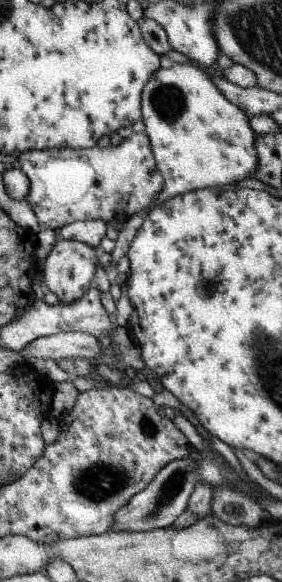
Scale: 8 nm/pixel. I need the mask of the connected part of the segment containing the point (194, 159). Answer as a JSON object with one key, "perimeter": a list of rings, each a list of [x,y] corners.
{"perimeter":[[[166,62],[155,71],[154,77],[148,81],[142,93],[142,119],[145,123],[146,135],[151,142],[151,150],[154,152],[158,168],[163,174],[163,191],[150,206],[146,206],[140,213],[122,222],[123,226],[119,229],[119,236],[115,240],[115,248],[110,253],[115,265],[105,269],[106,273],[110,275],[115,274],[116,264],[127,255],[132,240],[150,210],[170,198],[191,191],[218,186],[232,187],[245,177],[253,177],[253,171],[257,166],[256,133],[250,126],[249,117],[225,97],[213,79],[202,68],[192,65],[190,62]]]}

